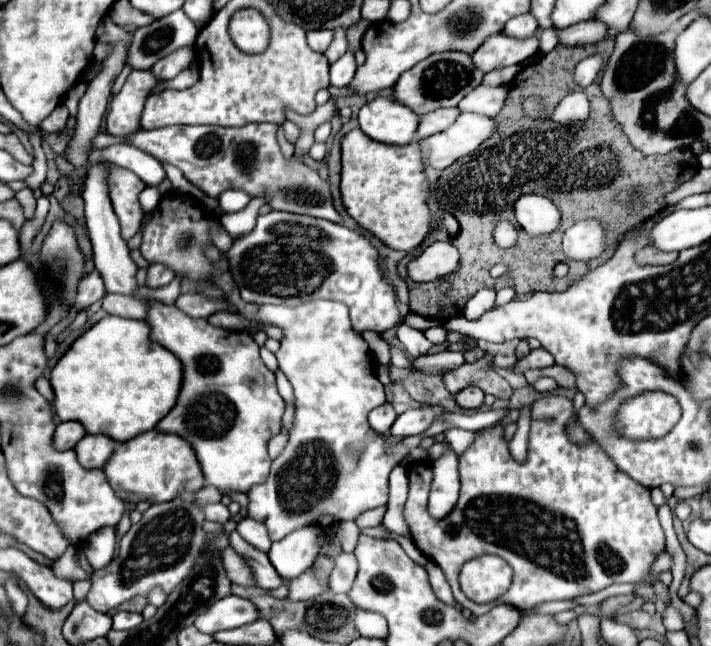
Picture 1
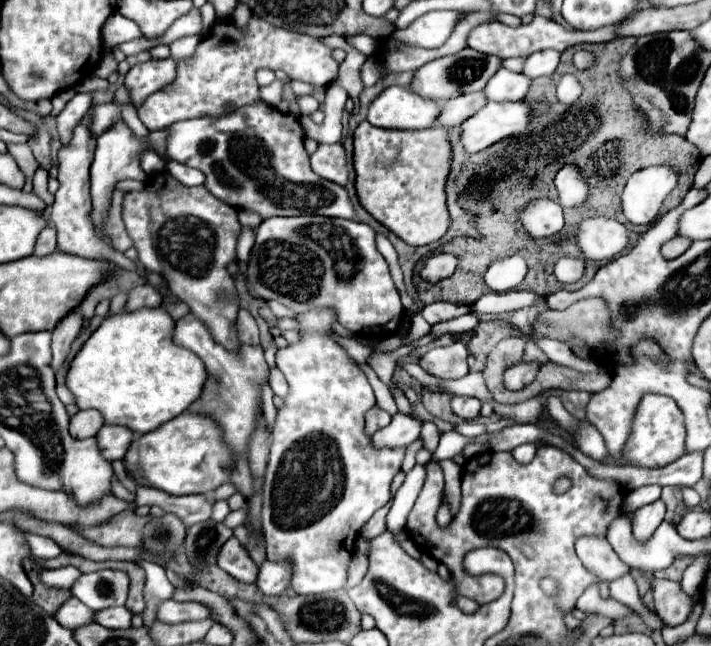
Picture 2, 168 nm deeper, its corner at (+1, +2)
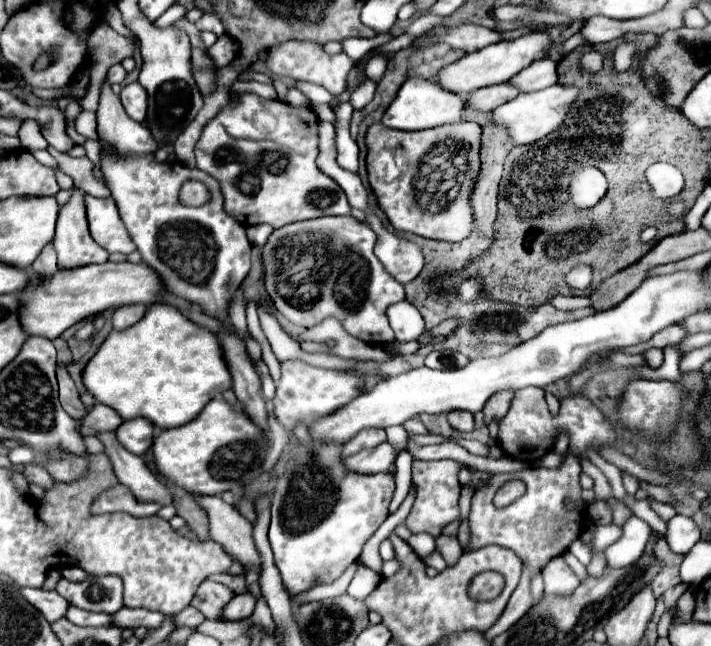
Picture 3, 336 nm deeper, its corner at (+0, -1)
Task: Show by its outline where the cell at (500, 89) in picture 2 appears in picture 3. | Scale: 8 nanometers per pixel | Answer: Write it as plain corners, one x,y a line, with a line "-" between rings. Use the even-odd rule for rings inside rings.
546,57
546,59
530,63
518,75
514,75
508,83
514,85
520,93
532,93
532,91
540,91
544,87
554,85
556,79
558,79
556,63

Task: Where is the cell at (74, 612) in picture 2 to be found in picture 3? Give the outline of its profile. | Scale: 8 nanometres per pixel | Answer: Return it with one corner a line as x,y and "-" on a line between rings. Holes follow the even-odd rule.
20,589
20,593
32,603
36,605
36,609
40,609
40,613
44,613
44,617
54,623
58,619
62,619
70,607
70,603
58,595
56,591
52,593
42,593
42,589

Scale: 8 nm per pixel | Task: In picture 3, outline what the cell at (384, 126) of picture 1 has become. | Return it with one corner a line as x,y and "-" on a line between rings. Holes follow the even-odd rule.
410,77
406,83
400,87
396,99
390,103
386,113
382,115
382,125
390,129
404,129
404,131
420,131
420,129
432,129
440,127
446,123
456,123
462,119
462,109
464,101
456,93
448,93
440,89
434,81
422,79
422,77

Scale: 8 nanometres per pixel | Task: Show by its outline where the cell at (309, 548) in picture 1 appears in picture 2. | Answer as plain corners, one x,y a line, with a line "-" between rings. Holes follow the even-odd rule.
265,560
257,576
257,590
265,596
279,596
283,590
287,590
289,578
291,568
285,566
285,562

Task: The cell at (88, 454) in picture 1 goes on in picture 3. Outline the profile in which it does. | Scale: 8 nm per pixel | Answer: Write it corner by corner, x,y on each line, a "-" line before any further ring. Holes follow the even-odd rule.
144,419
124,421
116,431
116,439
134,455
144,455
152,445
154,427
148,425

